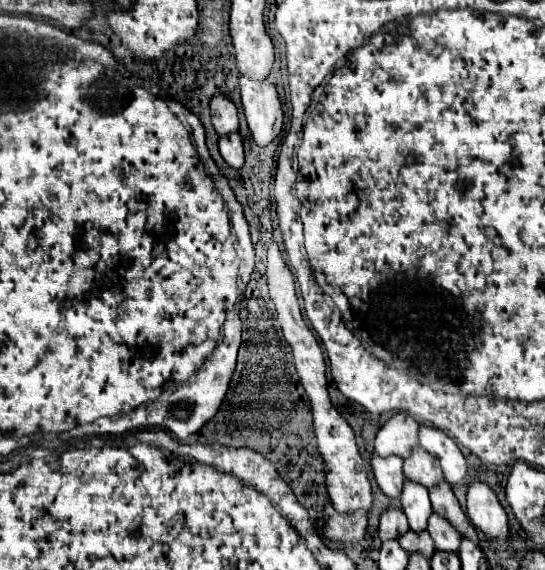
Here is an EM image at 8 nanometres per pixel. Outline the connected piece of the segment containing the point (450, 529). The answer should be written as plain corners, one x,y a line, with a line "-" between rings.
432,512
430,520
428,520
428,532
430,532
432,540
434,540
436,550
458,554
460,534
456,532
456,528
446,518
442,518
436,512

